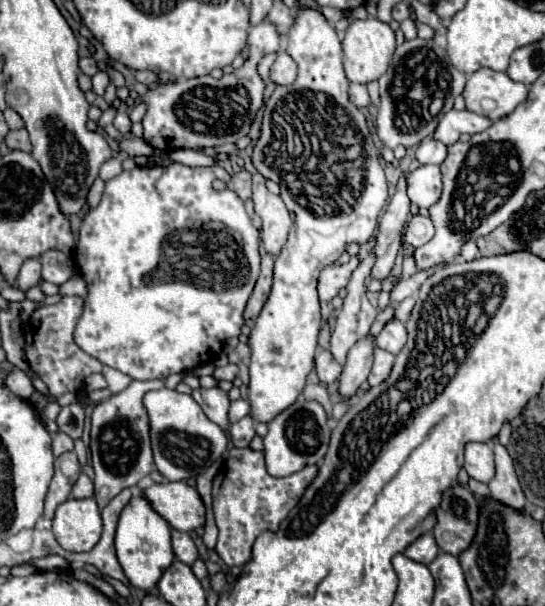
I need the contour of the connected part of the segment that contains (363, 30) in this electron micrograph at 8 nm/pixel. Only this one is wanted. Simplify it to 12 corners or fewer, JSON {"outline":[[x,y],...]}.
{"outline":[[377,18],[351,20],[343,38],[347,78],[377,80],[395,32]]}

